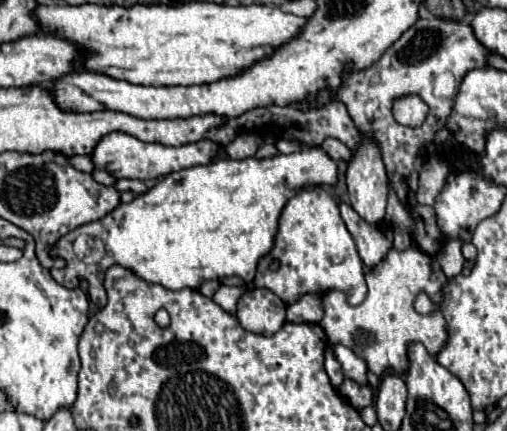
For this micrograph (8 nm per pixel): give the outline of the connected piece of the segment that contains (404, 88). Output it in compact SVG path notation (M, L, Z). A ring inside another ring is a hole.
M439 17L417 19L417 23L413 27L409 27L401 35L401 39L395 41L383 53L383 57L379 61L375 61L369 69L359 71L359 73L345 73L343 85L337 91L337 99L341 103L345 103L355 125L361 131L373 133L377 137L387 173L393 183L393 189L395 189L401 205L407 209L407 213L415 221L413 239L415 239L417 247L421 247L421 251L425 251L427 255L437 255L441 251L441 247L447 243L445 235L441 235L441 229L437 227L437 215L435 215L433 207L421 205L415 199L417 177L425 163L425 145L431 143L435 131L439 131L445 125L445 121L451 113L451 107L453 107L453 99L435 97L435 93L433 93L435 77L439 73L451 71L459 85L467 71L487 65L487 55L489 55L489 51L475 39L469 25L459 25L455 21L443 21ZM409 93L419 95L429 107L429 113L427 113L423 125L417 129L399 125L391 113L393 99L401 97L401 95L409 95Z

